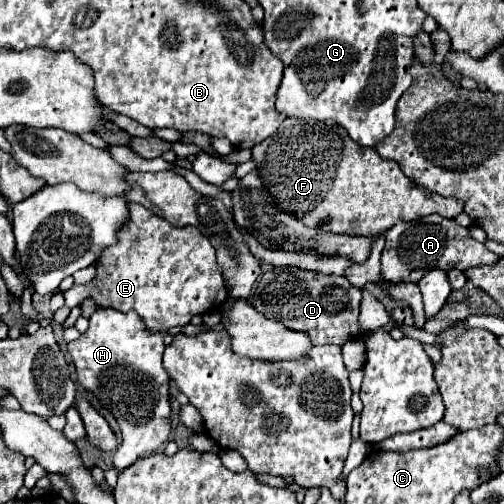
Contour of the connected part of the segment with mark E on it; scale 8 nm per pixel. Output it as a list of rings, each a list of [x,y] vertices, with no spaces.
[[[129,203],[129,209],[131,223],[121,229],[119,241],[105,249],[95,263],[95,279],[89,285],[73,285],[65,291],[65,305],[73,309],[91,297],[97,307],[113,307],[123,313],[135,311],[151,331],[159,333],[187,325],[193,315],[219,309],[229,293],[209,239],[193,225],[175,227],[137,203]]]

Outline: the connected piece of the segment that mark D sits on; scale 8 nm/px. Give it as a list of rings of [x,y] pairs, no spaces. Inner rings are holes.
[[[299,267],[269,269],[259,277],[255,293],[251,297],[251,303],[259,313],[267,315],[267,319],[279,321],[281,325],[293,331],[307,333],[313,345],[327,345],[327,343],[343,345],[349,339],[357,339],[359,301],[361,301],[361,291],[353,287],[345,277],[323,275]]]

